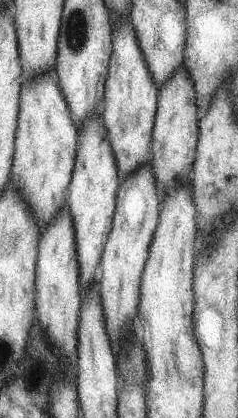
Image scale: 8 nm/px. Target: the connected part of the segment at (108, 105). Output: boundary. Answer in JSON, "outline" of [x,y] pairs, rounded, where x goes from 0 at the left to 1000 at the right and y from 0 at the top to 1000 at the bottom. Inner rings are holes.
{"outline":[[[534,41],[466,57],[466,136],[441,182],[437,237],[424,246],[424,294],[450,313],[450,337],[483,376],[500,433],[517,433],[576,395],[630,383],[630,337],[655,268],[664,213],[634,194],[601,127],[567,98],[559,60]]]}

